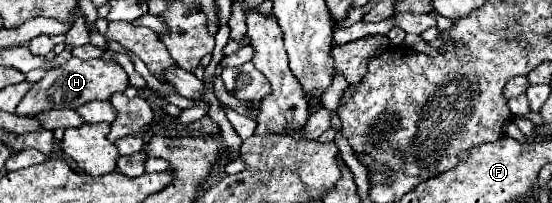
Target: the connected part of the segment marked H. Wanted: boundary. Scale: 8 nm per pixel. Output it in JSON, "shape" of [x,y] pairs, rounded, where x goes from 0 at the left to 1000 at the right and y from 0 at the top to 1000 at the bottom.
{"shape":[[[130,281],[112,330],[87,350],[80,389],[62,409],[62,429],[47,458],[47,478],[29,527],[29,557],[58,576],[58,567],[69,567],[91,537],[141,537],[149,507],[159,507],[167,488],[196,498],[207,458],[225,458],[232,419],[236,419],[232,369],[214,310],[188,300],[188,291],[145,300]]]}

